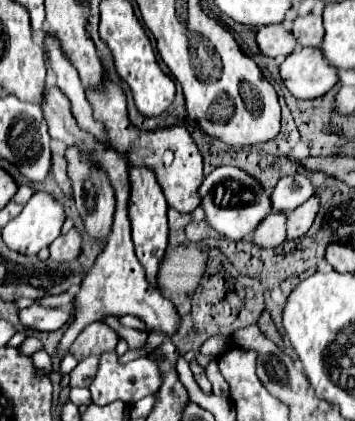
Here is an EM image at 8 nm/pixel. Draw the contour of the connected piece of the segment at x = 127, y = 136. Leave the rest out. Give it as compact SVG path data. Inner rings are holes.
M105 71L105 83L101 87L87 87L87 99L93 105L95 117L105 123L105 129L109 133L111 147L119 149L127 163L135 167L151 167L157 175L157 181L167 197L169 207L177 209L179 213L193 213L201 205L201 195L197 195L197 187L201 187L205 175L203 175L203 157L191 137L191 133L185 127L167 127L157 131L141 131L135 125L131 125L127 117L127 101L125 93L119 85L115 85L107 71ZM165 151L173 153L173 161L165 165L163 157Z

